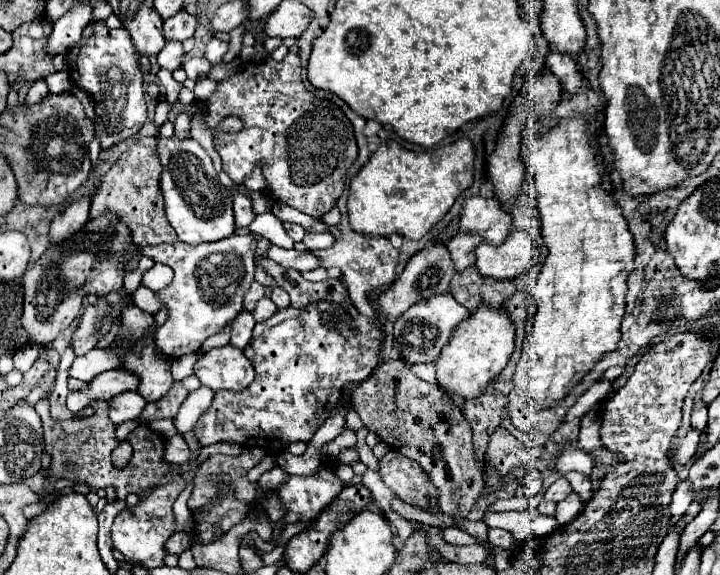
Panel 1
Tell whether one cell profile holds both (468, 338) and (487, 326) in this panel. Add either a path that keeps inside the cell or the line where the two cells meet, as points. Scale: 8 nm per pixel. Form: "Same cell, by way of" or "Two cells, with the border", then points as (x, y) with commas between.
Same cell, by way of (477, 331)

